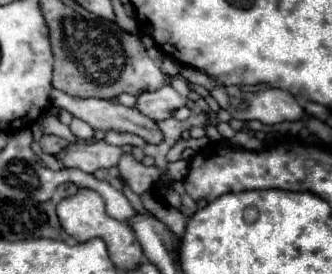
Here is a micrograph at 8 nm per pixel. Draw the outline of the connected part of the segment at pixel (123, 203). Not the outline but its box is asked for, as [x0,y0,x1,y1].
[88,175,136,223]

